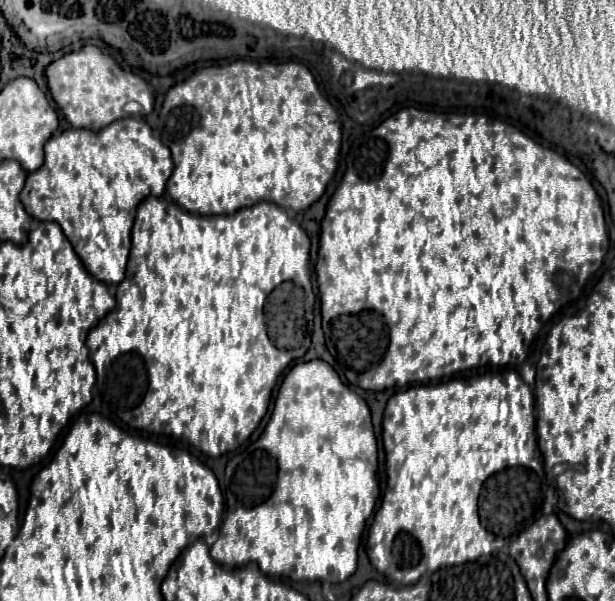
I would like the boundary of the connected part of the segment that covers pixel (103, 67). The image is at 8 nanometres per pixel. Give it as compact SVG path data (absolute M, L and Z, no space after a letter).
M83 45L79 51L49 63L45 77L53 101L73 127L99 131L121 117L148 115L153 109L149 85L139 75L115 63L115 59L97 45Z

